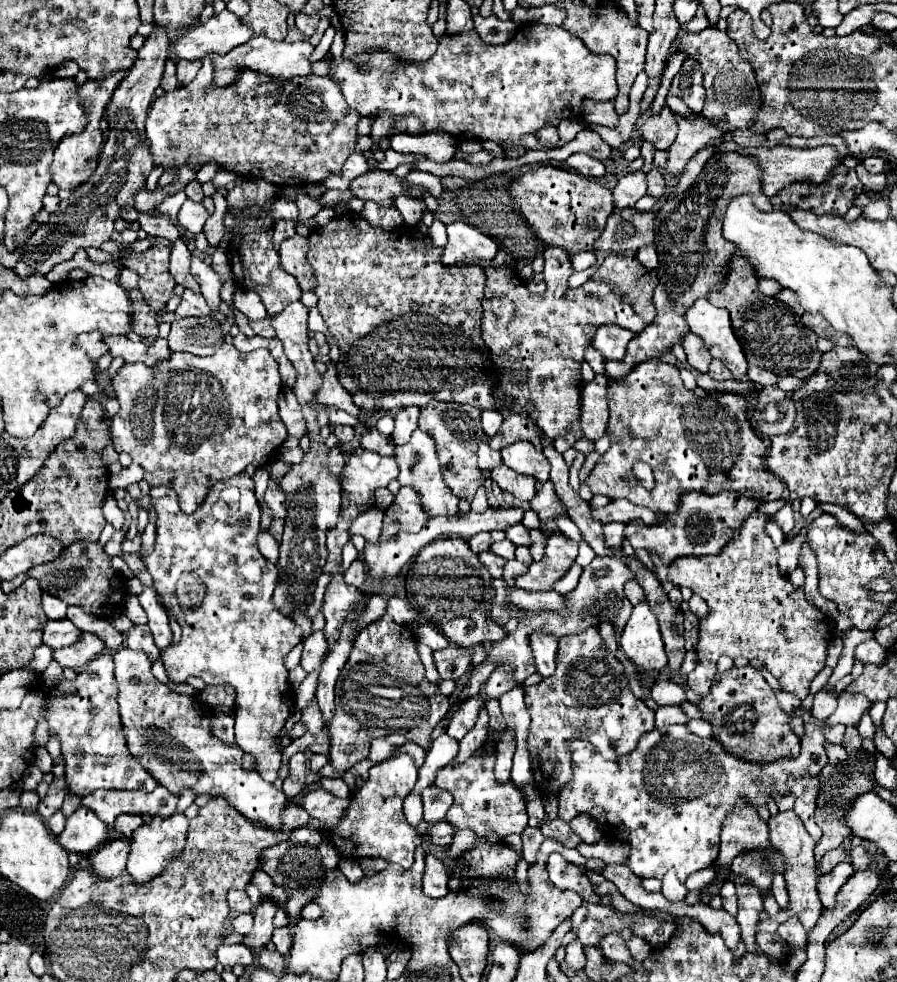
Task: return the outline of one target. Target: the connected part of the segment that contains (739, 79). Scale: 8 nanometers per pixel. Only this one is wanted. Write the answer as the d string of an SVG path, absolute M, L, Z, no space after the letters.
M706 28L698 34L680 34L680 52L696 56L704 70L706 102L700 112L702 118L710 120L725 133L733 128L748 128L758 118L764 102L760 86L756 82L756 72L726 32L720 32L718 28Z

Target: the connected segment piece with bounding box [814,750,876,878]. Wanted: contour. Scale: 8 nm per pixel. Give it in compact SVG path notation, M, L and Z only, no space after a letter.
M858 750L856 754L848 756L844 762L840 764L826 764L820 774L818 774L818 806L816 806L816 824L822 828L822 838L814 848L814 858L816 858L816 878L820 878L820 862L824 858L824 854L828 850L836 850L840 846L844 846L848 840L852 840L852 830L846 824L846 814L852 806L852 802L866 794L866 792L874 792L874 768L876 768L876 758L874 756L866 756L862 750Z

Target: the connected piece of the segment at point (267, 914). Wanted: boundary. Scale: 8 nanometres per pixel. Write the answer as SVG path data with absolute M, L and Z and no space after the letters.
M262 902L256 910L254 910L254 928L250 934L244 936L242 944L252 948L252 950L260 950L262 946L266 946L272 938L272 932L274 932L274 926L272 926L272 918L276 914L276 904L272 902Z

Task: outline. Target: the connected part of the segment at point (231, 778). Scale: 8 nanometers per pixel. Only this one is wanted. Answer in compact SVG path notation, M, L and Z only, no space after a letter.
M122 646L112 654L112 660L118 682L120 720L134 760L172 794L192 790L194 794L222 796L252 824L282 832L280 816L288 802L284 790L266 782L256 770L242 770L242 750L236 744L222 744L210 732L212 710L190 696L176 694L168 684L158 682L152 674L152 662L144 652Z

